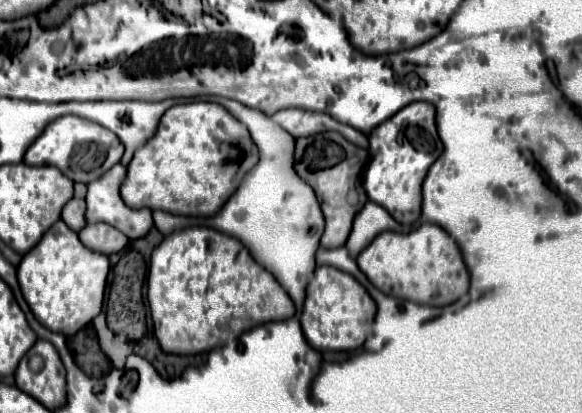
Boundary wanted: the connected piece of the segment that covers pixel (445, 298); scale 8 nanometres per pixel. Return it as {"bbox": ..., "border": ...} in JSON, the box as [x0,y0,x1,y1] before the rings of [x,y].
{"bbox":[357,224,469,306],"border":[[[421,224],[409,234],[381,232],[357,256],[357,264],[381,292],[417,304],[447,306],[465,296],[469,290],[469,272],[457,242],[435,224]]]}

